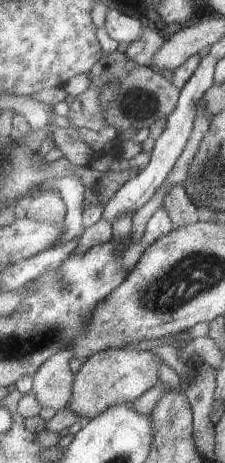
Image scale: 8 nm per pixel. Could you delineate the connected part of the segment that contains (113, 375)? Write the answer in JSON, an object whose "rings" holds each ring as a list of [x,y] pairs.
{"rings":[[[115,348],[96,353],[77,372],[69,407],[76,414],[79,414],[84,422],[96,418],[111,406],[122,403],[132,404],[144,393],[147,393],[147,390],[154,388],[159,383],[159,367],[161,367],[161,357],[158,357],[151,350],[137,351],[129,348]]]}

